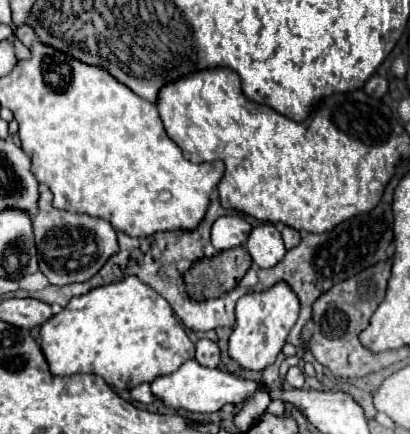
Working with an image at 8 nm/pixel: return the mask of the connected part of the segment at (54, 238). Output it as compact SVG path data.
M43 191L39 197L39 209L31 217L39 255L39 271L49 279L51 285L87 281L101 269L101 265L105 265L113 253L117 253L117 233L105 219L59 211L51 205L51 201L51 191Z

